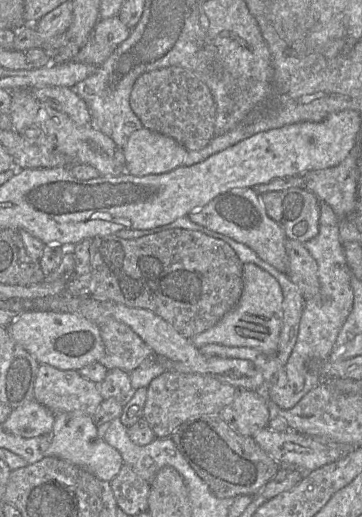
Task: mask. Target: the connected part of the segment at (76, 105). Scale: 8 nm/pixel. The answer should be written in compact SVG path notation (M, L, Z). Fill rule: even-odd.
M43 87L29 91L40 102L66 113L76 124L80 126L92 124L88 105L74 88Z

